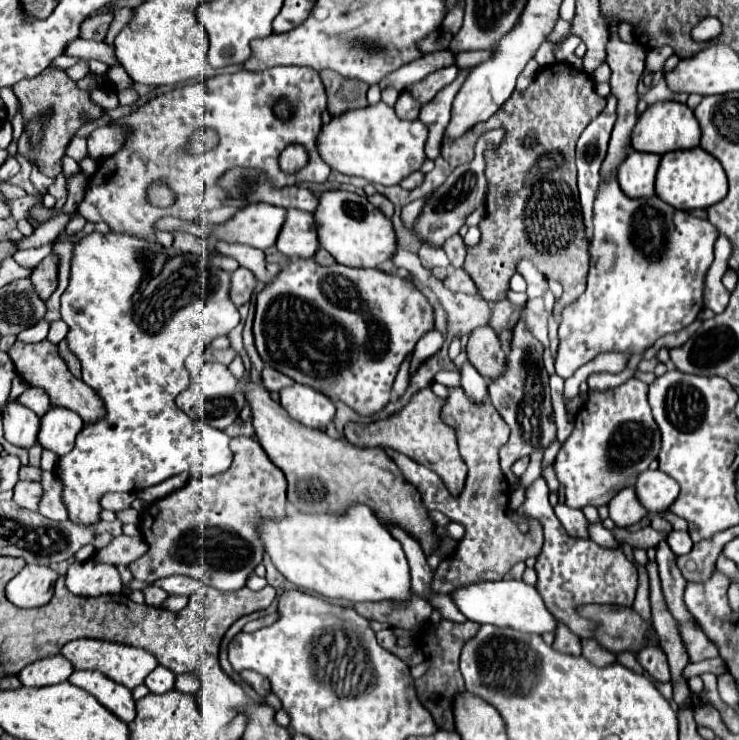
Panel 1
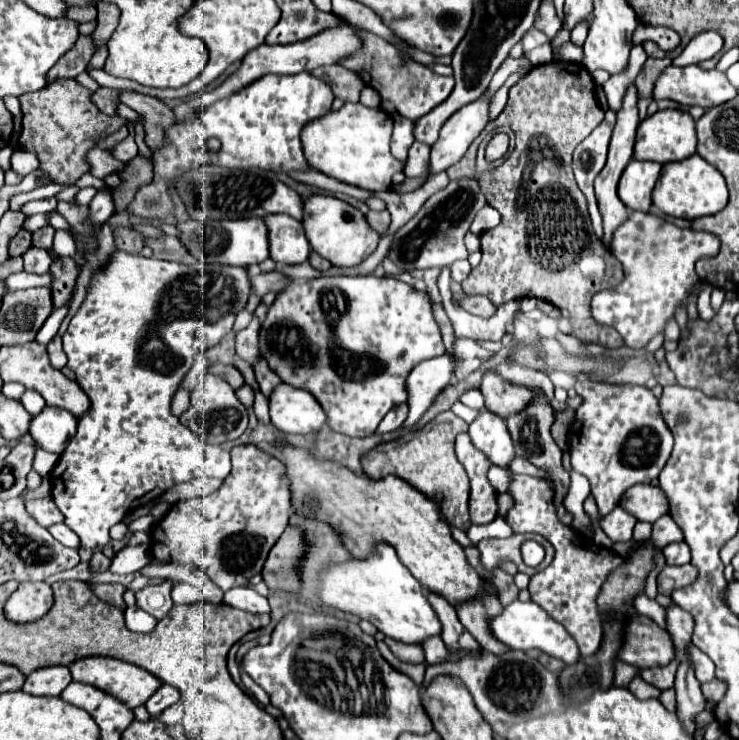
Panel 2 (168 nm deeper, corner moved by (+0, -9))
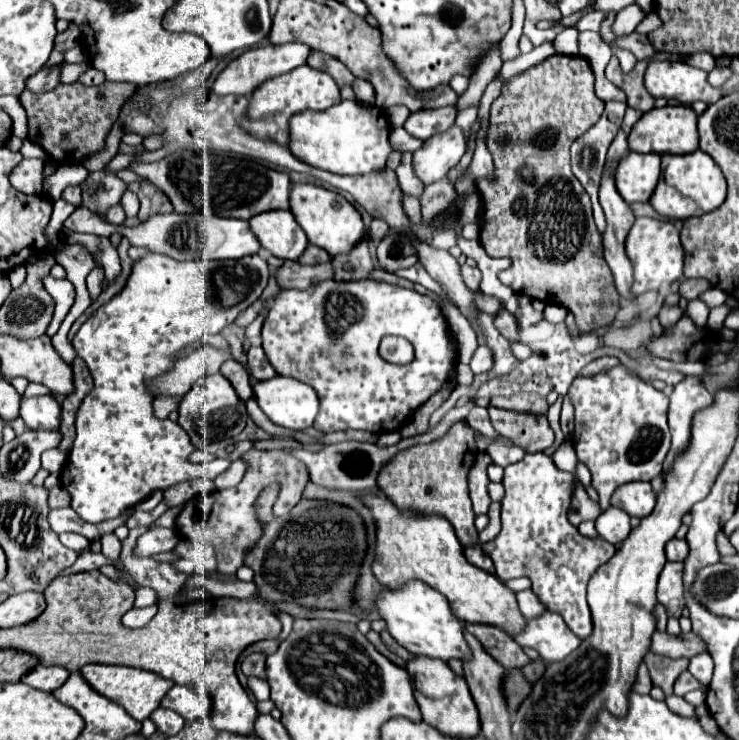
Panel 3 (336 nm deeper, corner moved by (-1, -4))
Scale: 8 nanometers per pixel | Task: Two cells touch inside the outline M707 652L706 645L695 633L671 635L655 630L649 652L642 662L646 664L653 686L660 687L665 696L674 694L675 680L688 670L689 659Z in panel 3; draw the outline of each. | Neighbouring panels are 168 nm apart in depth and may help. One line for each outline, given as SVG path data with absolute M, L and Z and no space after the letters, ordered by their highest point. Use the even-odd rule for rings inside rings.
M655 630L651 636L649 652L671 659L690 659L701 652L707 652L707 649L705 643L695 633L671 635L667 631L662 633Z
M647 652L642 660L646 664L653 686L660 687L665 696L674 694L675 680L688 670L689 659L671 659L656 653Z

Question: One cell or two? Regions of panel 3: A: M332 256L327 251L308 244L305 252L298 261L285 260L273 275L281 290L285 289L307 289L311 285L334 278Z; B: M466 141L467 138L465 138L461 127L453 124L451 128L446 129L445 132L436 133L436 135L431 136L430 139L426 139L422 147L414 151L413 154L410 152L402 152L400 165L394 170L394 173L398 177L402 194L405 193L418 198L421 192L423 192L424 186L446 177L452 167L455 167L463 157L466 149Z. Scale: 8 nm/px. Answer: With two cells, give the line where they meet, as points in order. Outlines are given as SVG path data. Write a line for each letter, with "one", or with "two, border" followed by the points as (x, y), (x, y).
A: two, border (297, 261), (308, 264), (330, 262)
B: two, border (413, 154), (413, 170), (424, 185)

